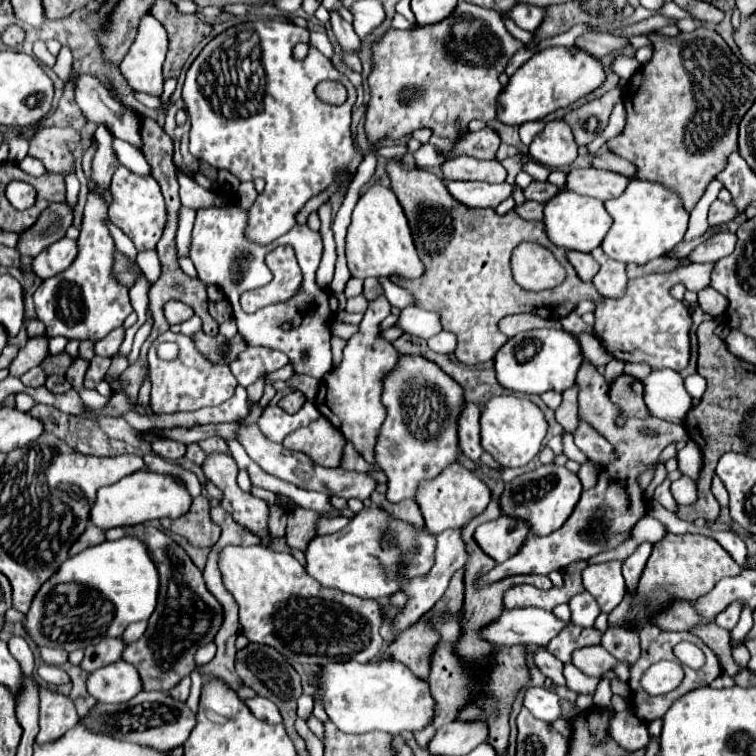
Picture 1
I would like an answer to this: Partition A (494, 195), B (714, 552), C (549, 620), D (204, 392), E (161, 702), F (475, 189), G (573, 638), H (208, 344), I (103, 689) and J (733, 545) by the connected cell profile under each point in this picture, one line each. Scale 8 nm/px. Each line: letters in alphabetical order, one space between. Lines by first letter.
A F
B
C
D
E
G
H
I
J

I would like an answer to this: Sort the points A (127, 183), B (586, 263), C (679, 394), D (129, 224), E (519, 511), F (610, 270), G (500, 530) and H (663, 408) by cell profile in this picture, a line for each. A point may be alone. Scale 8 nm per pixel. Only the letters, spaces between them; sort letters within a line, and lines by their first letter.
A D
B
C H
E
F
G

